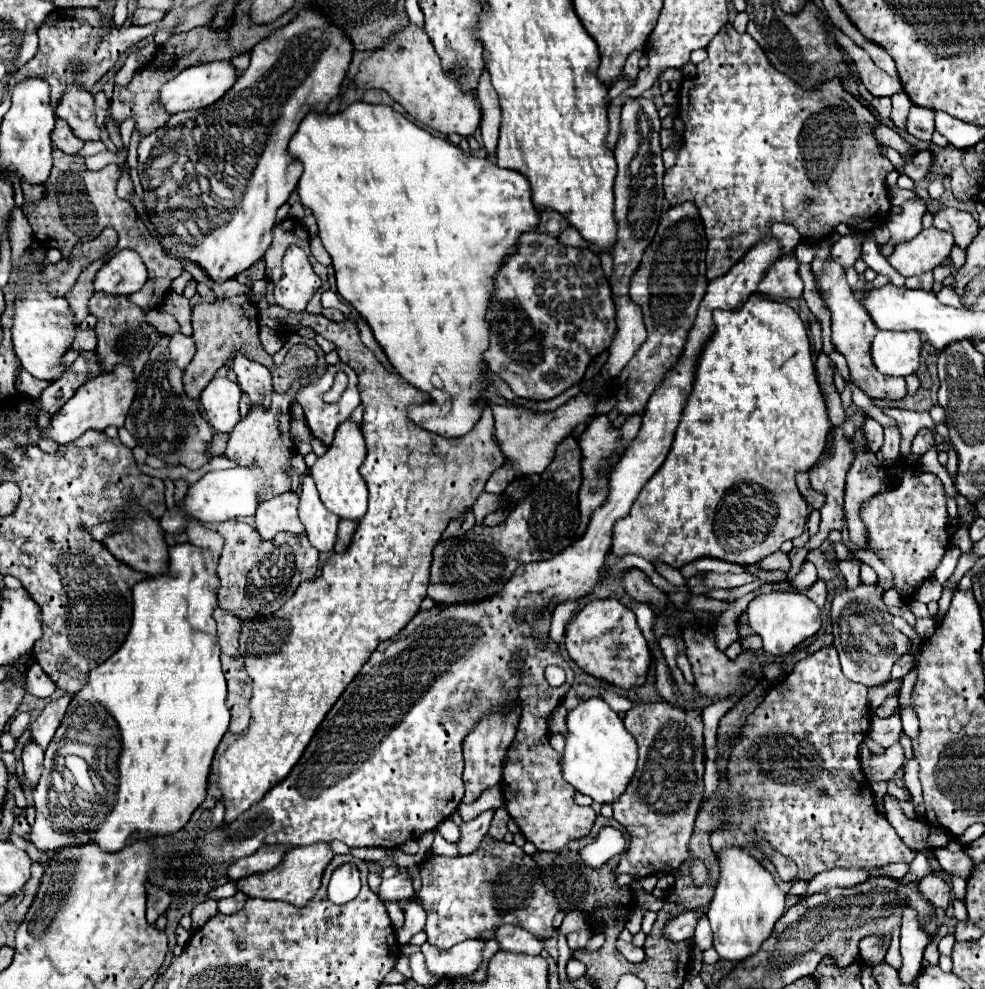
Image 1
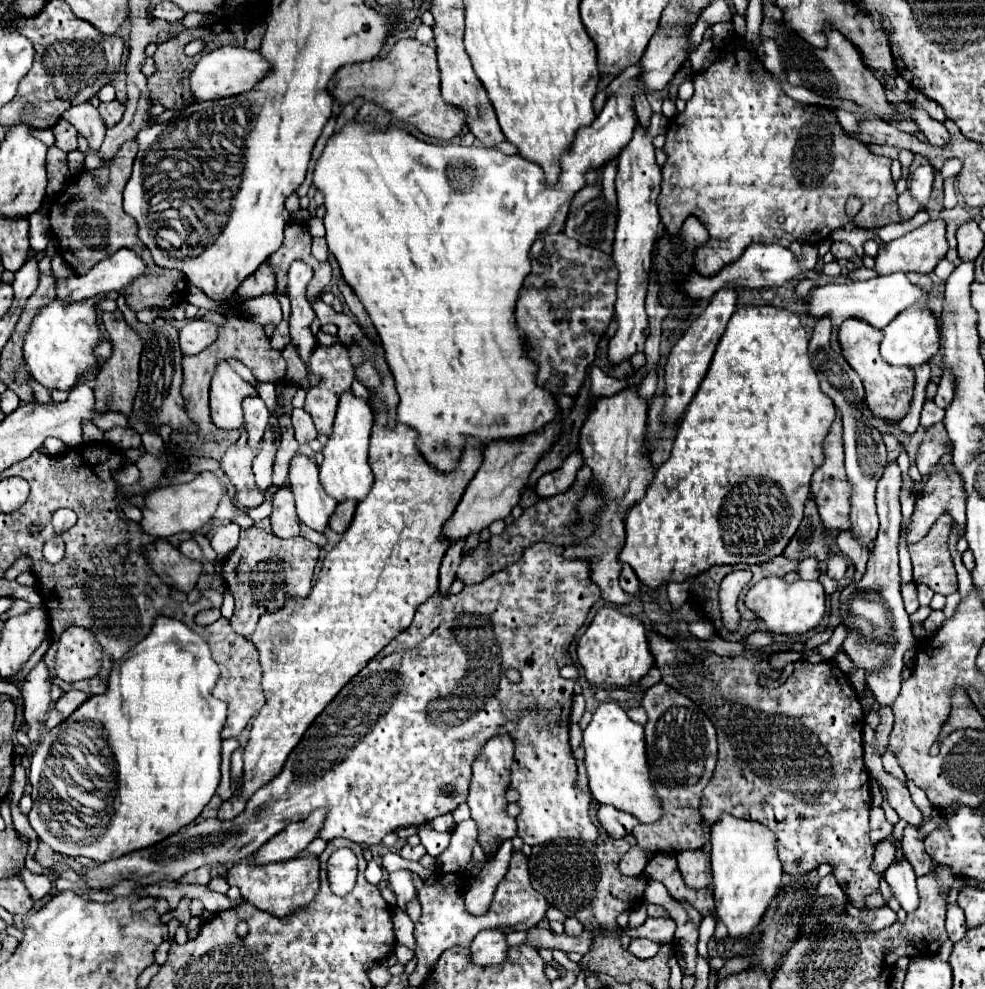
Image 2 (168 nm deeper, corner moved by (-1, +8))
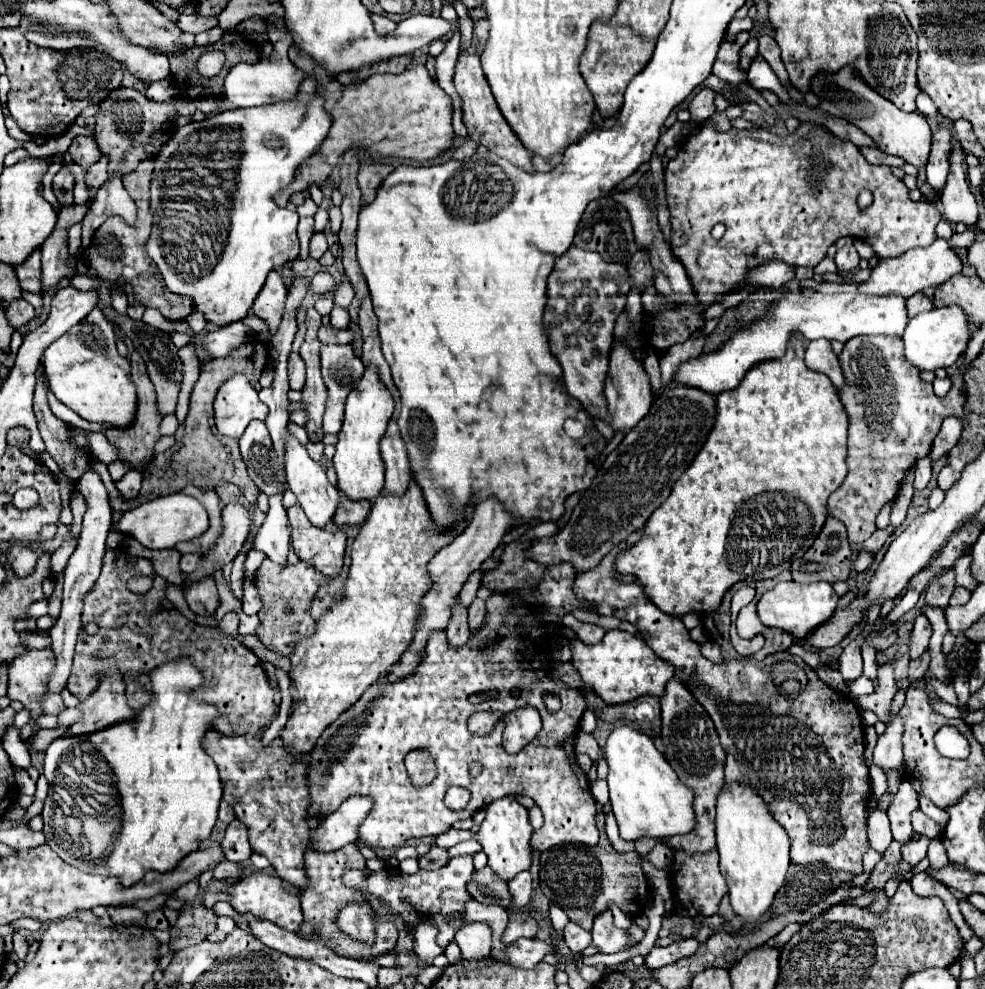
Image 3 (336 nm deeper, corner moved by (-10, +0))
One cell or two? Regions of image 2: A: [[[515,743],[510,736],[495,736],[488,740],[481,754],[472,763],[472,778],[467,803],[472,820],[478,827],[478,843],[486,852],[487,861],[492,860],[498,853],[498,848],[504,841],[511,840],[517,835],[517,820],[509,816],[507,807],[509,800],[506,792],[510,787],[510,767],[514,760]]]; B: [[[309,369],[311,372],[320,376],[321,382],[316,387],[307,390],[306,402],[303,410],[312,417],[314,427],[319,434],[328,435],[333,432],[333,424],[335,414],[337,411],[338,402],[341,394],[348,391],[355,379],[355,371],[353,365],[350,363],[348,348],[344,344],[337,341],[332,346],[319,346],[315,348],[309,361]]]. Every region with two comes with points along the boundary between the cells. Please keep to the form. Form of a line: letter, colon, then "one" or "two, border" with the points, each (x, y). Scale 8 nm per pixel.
A: one
B: one

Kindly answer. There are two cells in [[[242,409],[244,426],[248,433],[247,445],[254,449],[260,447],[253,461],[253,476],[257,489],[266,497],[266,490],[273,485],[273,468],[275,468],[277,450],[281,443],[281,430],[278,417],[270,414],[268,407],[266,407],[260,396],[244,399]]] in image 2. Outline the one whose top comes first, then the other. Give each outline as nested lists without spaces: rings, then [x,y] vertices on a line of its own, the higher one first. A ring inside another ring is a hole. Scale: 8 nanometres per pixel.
[[[260,396],[244,399],[242,409],[244,426],[248,433],[247,445],[255,449],[262,446],[264,431],[272,415]]]
[[[278,417],[268,419],[266,431],[264,431],[262,446],[254,457],[253,476],[260,493],[266,497],[266,490],[273,485],[273,468],[277,450],[281,443],[281,430]]]

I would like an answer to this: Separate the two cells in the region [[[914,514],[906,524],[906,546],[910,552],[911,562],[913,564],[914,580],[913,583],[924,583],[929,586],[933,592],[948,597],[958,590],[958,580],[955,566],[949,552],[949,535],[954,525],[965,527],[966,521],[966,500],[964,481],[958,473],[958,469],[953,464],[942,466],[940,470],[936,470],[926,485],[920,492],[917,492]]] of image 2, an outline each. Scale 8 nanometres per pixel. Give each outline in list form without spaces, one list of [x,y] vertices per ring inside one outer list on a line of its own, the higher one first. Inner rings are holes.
[[[953,464],[942,466],[940,470],[936,470],[926,485],[920,492],[917,492],[914,514],[906,524],[906,546],[914,544],[922,540],[928,531],[931,531],[932,525],[940,518],[940,515],[949,515],[954,525],[965,527],[966,521],[966,500],[964,481],[958,473],[958,469]]]
[[[940,515],[926,537],[907,547],[912,558],[913,583],[924,583],[945,597],[958,590],[957,573],[949,552],[949,535],[953,527],[949,515]]]

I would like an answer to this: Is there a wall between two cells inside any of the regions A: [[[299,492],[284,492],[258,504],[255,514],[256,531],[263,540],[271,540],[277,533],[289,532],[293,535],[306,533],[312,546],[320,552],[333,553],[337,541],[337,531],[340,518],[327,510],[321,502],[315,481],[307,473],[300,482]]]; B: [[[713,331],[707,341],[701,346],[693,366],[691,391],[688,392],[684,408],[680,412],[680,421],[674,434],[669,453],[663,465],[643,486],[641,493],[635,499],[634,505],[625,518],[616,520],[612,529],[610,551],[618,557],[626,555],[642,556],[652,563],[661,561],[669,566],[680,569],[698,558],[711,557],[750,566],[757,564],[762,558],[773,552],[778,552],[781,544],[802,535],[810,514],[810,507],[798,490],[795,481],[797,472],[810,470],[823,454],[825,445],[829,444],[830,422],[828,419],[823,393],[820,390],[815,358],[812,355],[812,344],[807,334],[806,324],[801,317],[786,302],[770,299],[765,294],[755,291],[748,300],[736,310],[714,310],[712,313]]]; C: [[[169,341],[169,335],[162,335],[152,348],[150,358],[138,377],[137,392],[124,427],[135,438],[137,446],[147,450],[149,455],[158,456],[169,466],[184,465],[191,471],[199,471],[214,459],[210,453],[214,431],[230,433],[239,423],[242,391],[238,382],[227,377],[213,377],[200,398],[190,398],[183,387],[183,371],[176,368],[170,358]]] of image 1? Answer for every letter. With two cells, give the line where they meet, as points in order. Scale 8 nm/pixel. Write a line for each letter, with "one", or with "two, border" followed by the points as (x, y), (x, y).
A: two, border (299, 492), (297, 515), (304, 527), (304, 532)
B: one
C: two, border (197, 399), (206, 420), (214, 430)

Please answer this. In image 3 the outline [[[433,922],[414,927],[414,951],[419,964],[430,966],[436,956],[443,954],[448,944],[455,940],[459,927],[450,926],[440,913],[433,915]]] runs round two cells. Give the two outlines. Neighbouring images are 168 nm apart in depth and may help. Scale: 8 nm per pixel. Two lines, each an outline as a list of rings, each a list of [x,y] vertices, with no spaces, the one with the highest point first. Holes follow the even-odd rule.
[[[435,913],[433,916],[433,922],[437,925],[437,928],[439,928],[437,944],[439,944],[439,946],[444,950],[451,941],[455,940],[454,936],[455,933],[457,933],[457,930],[459,930],[459,927],[450,926],[447,923],[446,918],[440,913]]]
[[[425,922],[414,927],[414,951],[419,964],[430,966],[436,956],[443,954],[443,948],[437,944],[439,928],[432,922]]]

